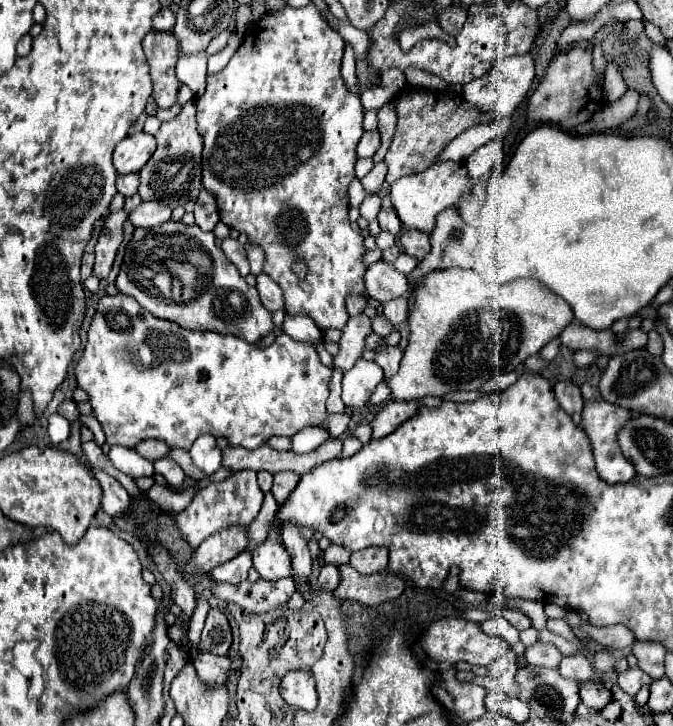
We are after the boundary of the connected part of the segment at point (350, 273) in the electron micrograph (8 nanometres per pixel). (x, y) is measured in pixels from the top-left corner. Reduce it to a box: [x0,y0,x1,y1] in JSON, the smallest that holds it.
[195,5,365,329]

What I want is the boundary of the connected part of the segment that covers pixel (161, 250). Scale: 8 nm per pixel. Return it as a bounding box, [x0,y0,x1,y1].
[115,219,275,343]

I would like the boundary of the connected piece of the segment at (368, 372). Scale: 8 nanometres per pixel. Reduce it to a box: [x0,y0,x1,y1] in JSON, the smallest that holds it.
[343,359,383,409]

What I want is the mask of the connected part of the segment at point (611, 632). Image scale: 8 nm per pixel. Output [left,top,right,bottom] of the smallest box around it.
[574,623,635,649]

